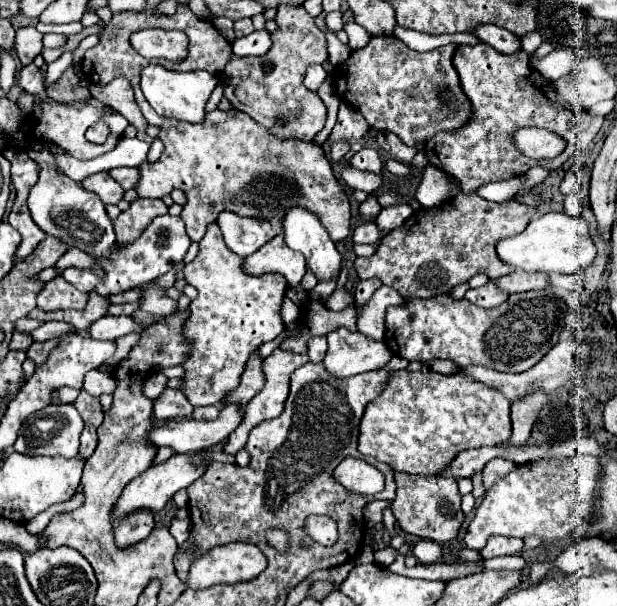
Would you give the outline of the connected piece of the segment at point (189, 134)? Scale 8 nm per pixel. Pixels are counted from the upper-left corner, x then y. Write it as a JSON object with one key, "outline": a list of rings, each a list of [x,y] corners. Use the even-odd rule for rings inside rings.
{"outline":[[[214,110],[206,114],[204,122],[190,124],[180,120],[170,120],[162,116],[144,116],[148,124],[160,128],[158,138],[164,142],[162,156],[150,164],[144,162],[140,166],[140,184],[136,188],[140,198],[162,198],[170,194],[174,188],[180,188],[186,194],[186,204],[182,210],[182,220],[186,222],[186,230],[192,242],[200,242],[206,234],[206,228],[216,222],[220,212],[234,212],[238,216],[258,218],[258,220],[272,220],[278,218],[278,210],[284,212],[294,206],[302,206],[314,212],[322,226],[328,230],[334,242],[340,242],[350,232],[350,200],[344,192],[344,186],[336,180],[330,161],[326,158],[322,146],[306,144],[300,140],[280,140],[256,124],[248,114],[240,110]]]}

